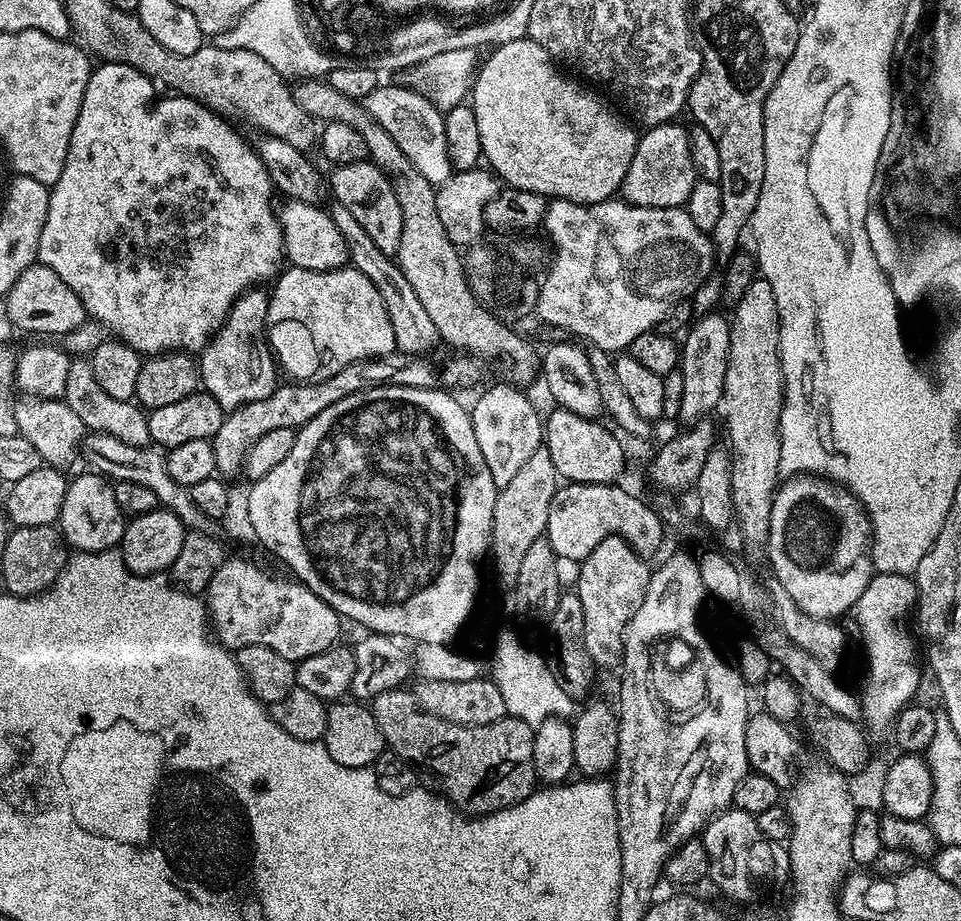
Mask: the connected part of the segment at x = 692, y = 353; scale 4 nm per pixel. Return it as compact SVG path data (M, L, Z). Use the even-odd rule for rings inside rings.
M713 311L707 316L697 319L687 329L684 344L680 348L680 363L682 374L682 406L679 419L695 422L711 417L712 411L721 407L724 398L724 383L726 382L726 366L730 358L730 330L732 325L729 317L719 316L719 311Z

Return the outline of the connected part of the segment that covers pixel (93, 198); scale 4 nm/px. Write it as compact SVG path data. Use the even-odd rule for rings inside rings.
M104 62L93 67L92 77L86 82L82 110L78 110L78 122L74 122L74 134L70 134L70 150L66 154L66 166L62 166L62 178L51 185L48 194L46 226L42 226L42 238L38 238L36 251L39 263L54 270L54 274L58 274L58 278L78 294L85 313L91 319L104 325L115 339L129 344L134 351L148 358L165 352L199 353L223 326L224 319L232 310L232 303L243 292L275 281L286 260L284 231L280 229L277 209L272 209L272 179L268 176L268 168L260 161L259 151L253 145L251 148L224 121L227 119L221 113L179 94L168 94L165 100L156 100L156 88L149 76L129 64Z

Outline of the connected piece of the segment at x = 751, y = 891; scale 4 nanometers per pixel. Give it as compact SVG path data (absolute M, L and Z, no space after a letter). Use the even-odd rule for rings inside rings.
M729 807L708 821L702 839L710 858L708 875L722 895L740 904L760 904L767 896L776 896L789 887L788 849L781 841L766 838L758 830L756 817Z

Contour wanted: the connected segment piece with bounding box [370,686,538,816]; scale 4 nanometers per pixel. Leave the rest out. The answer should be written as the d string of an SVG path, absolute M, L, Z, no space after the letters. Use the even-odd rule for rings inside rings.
M404 686L386 694L378 694L370 701L370 707L384 735L385 745L417 769L425 768L426 771L433 772L437 782L444 787L443 795L459 811L472 816L486 816L490 812L522 802L531 792L537 791L538 779L534 766L535 731L519 718L506 715L498 722L490 722L486 726L446 722L421 708L415 695Z

